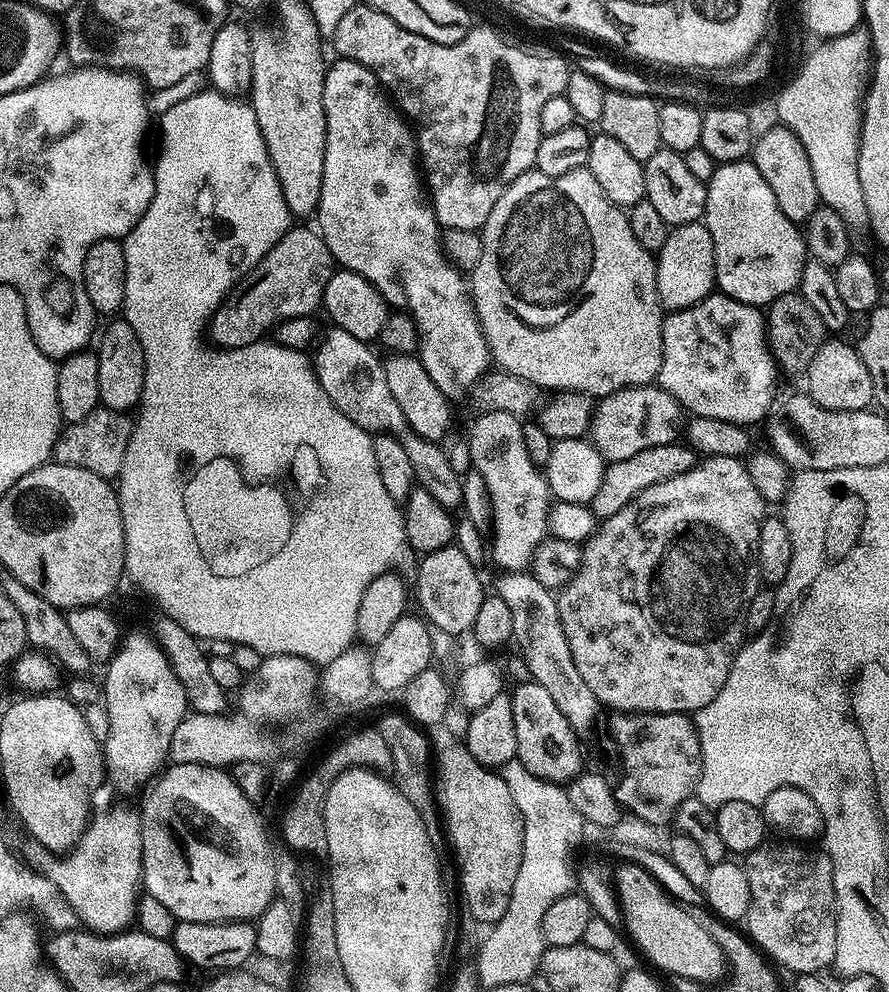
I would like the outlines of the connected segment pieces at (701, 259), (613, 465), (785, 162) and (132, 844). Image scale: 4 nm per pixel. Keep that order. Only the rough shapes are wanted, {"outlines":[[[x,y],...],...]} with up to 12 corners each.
{"outlines":[[[702,222],[672,228],[655,261],[665,309],[716,288],[714,238]],[[684,442],[611,461],[590,505],[618,514],[647,488],[695,468]],[[789,128],[755,137],[753,166],[798,226],[821,207],[806,146]],[[97,815],[75,848],[34,868],[85,929],[133,923],[140,817]]]}

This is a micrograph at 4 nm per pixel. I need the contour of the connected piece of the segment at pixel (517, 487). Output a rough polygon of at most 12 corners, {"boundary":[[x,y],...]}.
{"boundary":[[481,411],[466,436],[490,490],[490,560],[531,565],[554,503],[524,424]]}

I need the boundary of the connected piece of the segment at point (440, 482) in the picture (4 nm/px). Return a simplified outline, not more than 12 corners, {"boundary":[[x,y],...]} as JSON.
{"boundary":[[335,326],[315,345],[330,402],[369,434],[397,436],[416,484],[449,510],[462,477],[414,434],[381,357]]}

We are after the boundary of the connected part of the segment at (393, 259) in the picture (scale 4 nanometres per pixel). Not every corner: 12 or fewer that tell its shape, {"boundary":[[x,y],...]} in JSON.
{"boundary":[[357,60],[324,73],[315,227],[416,324],[449,401],[489,371],[418,140]]}

